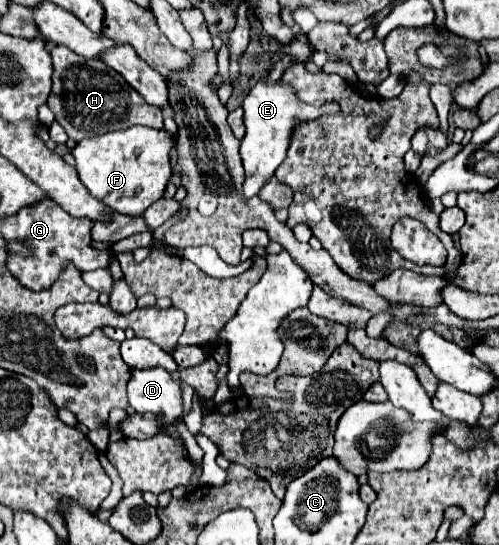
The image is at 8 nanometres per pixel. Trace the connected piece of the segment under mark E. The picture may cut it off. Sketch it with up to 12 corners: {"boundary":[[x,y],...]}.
{"boundary":[[264,81],[244,99],[244,197],[284,161],[292,129],[322,111]]}

